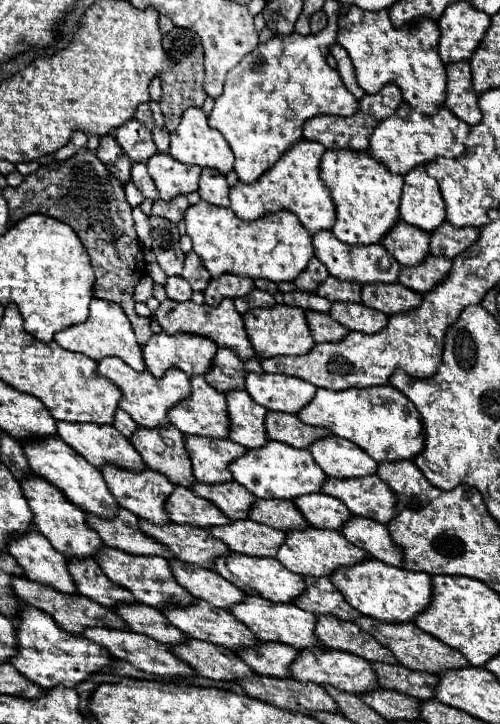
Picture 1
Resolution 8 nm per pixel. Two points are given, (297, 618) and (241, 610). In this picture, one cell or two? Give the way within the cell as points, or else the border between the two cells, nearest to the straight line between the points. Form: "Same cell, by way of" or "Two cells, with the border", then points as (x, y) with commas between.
Same cell, by way of (296, 613), (267, 610)

